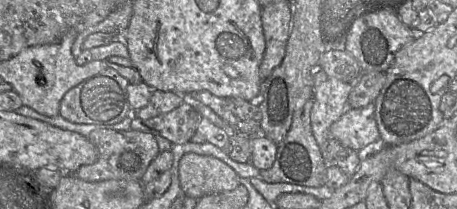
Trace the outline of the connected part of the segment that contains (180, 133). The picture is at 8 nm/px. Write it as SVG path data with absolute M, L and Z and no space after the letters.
M187 99L166 114L147 120L134 116L131 121L131 129L160 135L173 145L185 144L196 133L201 118L197 105Z

